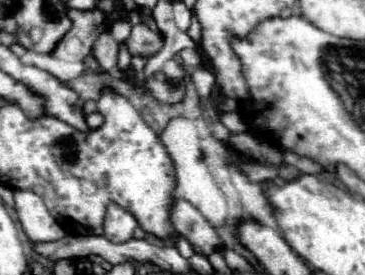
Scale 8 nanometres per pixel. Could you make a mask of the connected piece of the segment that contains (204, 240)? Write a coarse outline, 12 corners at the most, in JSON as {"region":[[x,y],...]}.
{"region":[[185,199],[171,223],[199,255],[223,247],[215,227]]}

